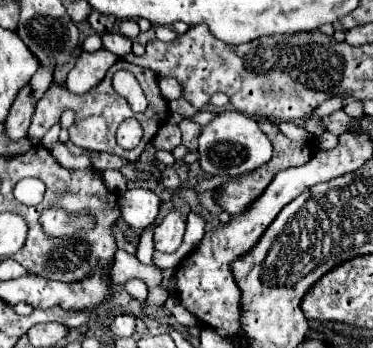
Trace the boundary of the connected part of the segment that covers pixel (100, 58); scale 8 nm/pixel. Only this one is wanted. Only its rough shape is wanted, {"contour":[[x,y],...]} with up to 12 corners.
{"contour":[[107,49],[81,51],[65,85],[87,93],[119,57]]}

